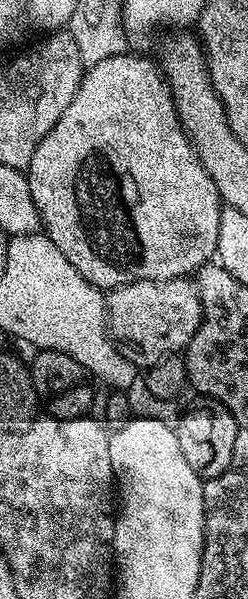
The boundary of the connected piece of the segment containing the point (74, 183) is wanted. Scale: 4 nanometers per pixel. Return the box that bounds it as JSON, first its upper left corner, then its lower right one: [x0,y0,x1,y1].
[28,51,224,291]

